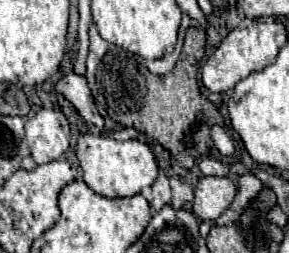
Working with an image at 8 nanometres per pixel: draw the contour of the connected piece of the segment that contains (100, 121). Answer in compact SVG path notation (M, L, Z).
M72 72L72 74L64 76L62 80L58 80L56 88L58 88L60 94L64 94L74 104L74 108L78 110L78 114L88 124L96 126L98 130L104 128L104 118L96 112L96 104L92 100L92 94L90 94L90 88L88 88L84 76L78 76L78 74Z

